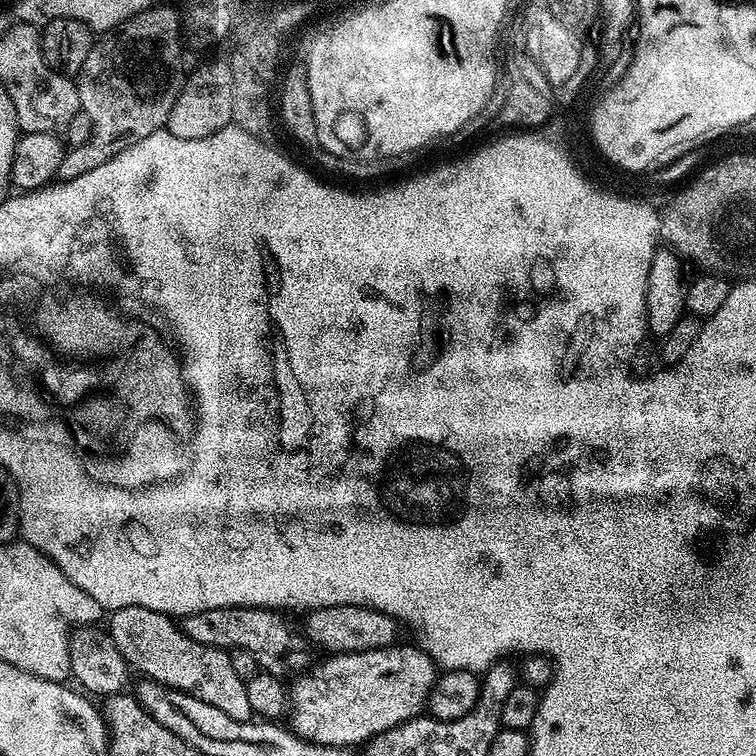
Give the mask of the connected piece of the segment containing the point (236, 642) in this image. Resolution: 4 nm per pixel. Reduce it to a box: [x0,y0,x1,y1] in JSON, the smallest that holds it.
[182,608,312,678]

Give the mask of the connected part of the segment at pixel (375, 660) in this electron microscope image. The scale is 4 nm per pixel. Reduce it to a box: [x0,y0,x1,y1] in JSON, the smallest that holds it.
[290,647,438,748]

